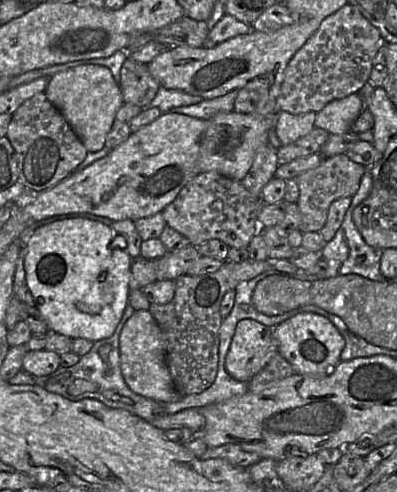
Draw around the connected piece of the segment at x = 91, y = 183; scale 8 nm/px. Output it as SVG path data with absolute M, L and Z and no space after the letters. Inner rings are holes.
M172 111L162 113L152 123L130 134L128 139L112 149L108 155L75 171L66 179L45 191L39 192L22 204L24 212L33 221L56 215L89 213L107 217L113 221L130 219L136 221L162 212L197 175L200 142L207 128L207 119L199 119Z

